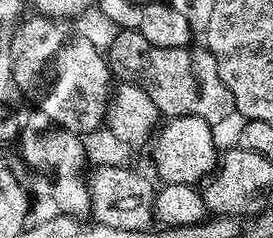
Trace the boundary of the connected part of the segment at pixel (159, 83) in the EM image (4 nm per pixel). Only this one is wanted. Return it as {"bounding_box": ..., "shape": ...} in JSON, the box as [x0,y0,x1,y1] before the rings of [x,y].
{"bounding_box":[105,28,236,126],"shape":[[[125,28],[119,31],[113,46],[109,46],[105,55],[107,65],[111,67],[112,77],[119,82],[136,84],[141,90],[145,90],[164,117],[205,118],[205,122],[219,126],[222,120],[236,115],[233,94],[229,94],[229,86],[221,82],[217,58],[213,58],[206,46],[195,47],[153,46],[153,42],[148,42],[142,34]]]}

